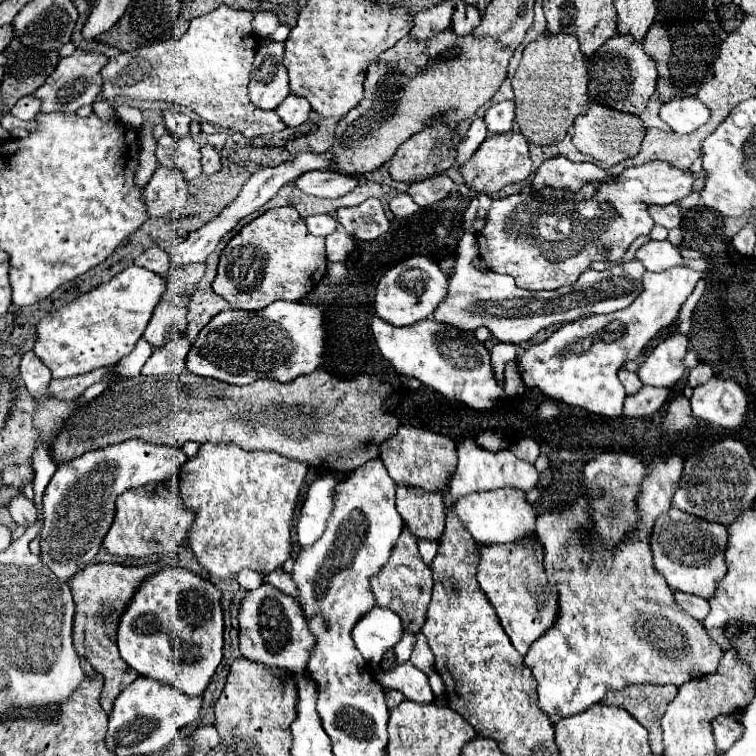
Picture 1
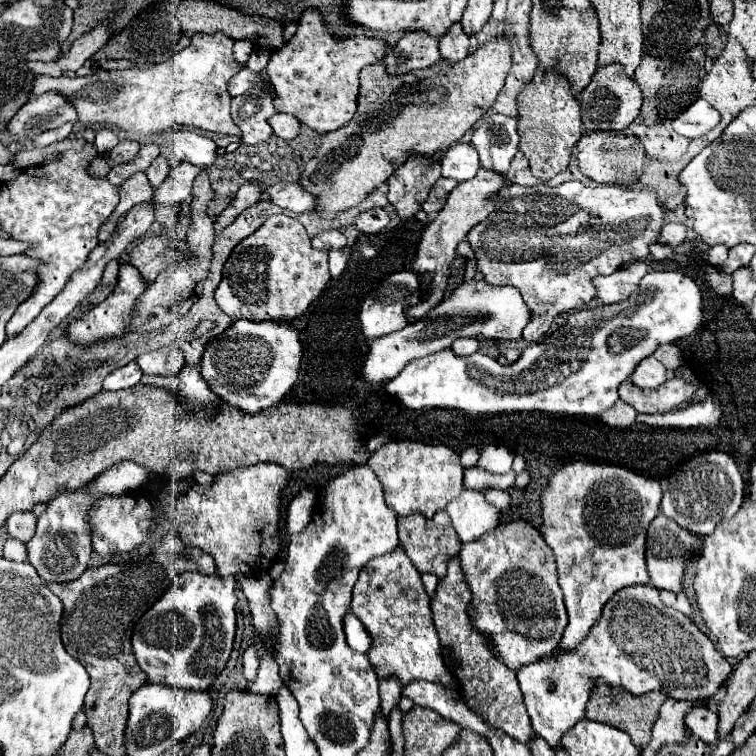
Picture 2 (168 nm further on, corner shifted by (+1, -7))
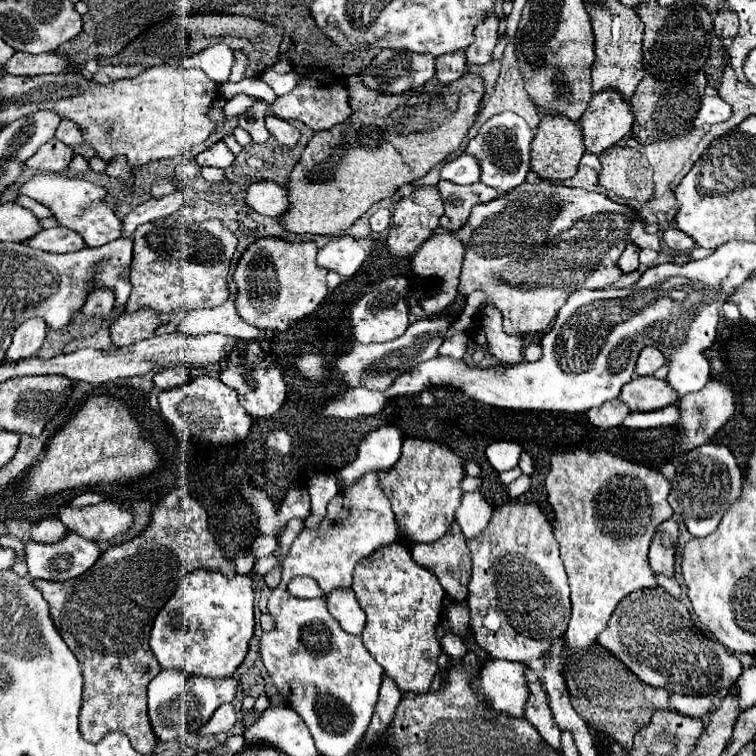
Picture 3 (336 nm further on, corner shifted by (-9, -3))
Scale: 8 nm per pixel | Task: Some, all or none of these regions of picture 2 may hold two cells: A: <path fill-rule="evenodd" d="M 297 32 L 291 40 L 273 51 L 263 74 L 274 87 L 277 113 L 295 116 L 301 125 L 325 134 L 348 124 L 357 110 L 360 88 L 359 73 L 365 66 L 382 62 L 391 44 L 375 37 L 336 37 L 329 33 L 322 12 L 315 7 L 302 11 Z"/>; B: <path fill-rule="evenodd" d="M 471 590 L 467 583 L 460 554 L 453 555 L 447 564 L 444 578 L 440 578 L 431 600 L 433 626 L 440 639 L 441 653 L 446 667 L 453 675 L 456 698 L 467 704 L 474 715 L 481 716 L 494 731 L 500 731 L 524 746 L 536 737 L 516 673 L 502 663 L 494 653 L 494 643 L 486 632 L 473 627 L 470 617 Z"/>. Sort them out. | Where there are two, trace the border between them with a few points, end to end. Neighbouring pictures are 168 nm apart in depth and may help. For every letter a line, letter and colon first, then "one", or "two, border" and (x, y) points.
A: one
B: one

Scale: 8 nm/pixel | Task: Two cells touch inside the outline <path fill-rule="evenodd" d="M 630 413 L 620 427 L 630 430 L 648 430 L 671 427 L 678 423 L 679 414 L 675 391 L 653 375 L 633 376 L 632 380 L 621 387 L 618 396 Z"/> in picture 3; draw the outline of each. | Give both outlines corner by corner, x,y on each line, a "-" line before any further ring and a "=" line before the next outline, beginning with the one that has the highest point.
634,375
631,381
621,387
618,398
630,412
651,412
678,403
678,397
668,386
666,379
660,380
653,375
=
670,405
651,412
630,412
620,427
630,430
666,428
678,423
679,418
676,405

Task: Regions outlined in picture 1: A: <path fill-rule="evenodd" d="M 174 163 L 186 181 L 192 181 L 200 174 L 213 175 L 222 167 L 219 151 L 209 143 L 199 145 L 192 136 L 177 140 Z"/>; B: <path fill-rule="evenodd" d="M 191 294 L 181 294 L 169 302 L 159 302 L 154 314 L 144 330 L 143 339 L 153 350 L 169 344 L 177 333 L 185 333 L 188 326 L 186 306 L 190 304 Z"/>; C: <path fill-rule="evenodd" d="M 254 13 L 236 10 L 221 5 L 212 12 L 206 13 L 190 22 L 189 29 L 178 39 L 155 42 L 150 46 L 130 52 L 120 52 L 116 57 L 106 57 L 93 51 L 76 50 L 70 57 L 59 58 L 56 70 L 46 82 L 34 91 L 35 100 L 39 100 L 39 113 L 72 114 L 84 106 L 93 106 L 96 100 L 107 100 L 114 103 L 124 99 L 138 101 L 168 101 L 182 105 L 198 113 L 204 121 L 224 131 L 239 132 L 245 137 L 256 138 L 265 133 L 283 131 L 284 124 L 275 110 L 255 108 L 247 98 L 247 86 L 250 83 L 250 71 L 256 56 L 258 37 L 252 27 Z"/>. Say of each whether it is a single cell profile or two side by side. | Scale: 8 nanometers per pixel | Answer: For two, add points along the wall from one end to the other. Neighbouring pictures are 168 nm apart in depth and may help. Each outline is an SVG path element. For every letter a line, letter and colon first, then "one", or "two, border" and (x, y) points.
A: two, border (201, 145), (198, 159), (202, 173)
B: one
C: two, border (109, 59), (99, 72), (101, 78), (98, 90), (99, 98)

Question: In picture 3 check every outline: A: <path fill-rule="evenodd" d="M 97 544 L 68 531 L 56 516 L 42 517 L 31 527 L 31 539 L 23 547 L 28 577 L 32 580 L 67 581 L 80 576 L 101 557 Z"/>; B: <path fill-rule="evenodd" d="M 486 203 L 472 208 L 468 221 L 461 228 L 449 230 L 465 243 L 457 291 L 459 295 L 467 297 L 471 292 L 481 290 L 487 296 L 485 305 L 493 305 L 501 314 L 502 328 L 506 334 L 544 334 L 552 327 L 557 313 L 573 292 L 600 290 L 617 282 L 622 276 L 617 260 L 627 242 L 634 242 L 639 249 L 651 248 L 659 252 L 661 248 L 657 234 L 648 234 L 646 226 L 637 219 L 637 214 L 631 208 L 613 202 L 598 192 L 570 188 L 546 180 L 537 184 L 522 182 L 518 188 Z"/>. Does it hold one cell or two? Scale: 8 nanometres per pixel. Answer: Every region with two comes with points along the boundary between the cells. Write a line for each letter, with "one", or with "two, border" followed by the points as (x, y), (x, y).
A: two, border (68, 531), (59, 541), (54, 543), (30, 541)
B: one

